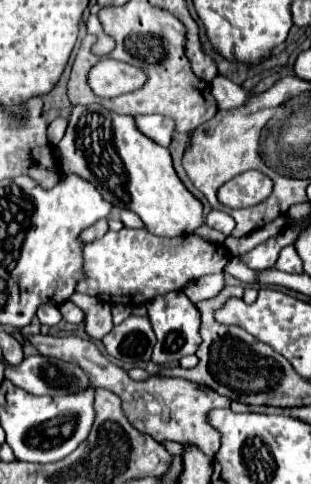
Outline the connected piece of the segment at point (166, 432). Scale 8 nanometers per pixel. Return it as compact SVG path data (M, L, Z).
M31 335L29 341L37 347L41 355L47 357L57 357L67 363L79 365L93 387L103 387L113 391L115 395L121 397L123 409L133 423L135 429L141 433L151 435L155 441L177 441L177 443L195 443L207 457L215 457L219 451L221 439L219 431L211 427L207 421L207 413L211 409L225 409L229 407L231 399L215 393L213 389L207 389L203 385L195 385L187 379L171 379L171 377L149 377L147 381L133 381L129 379L127 371L111 363L107 357L101 355L101 351L95 347L93 341L81 339L81 337L51 337L51 335Z

